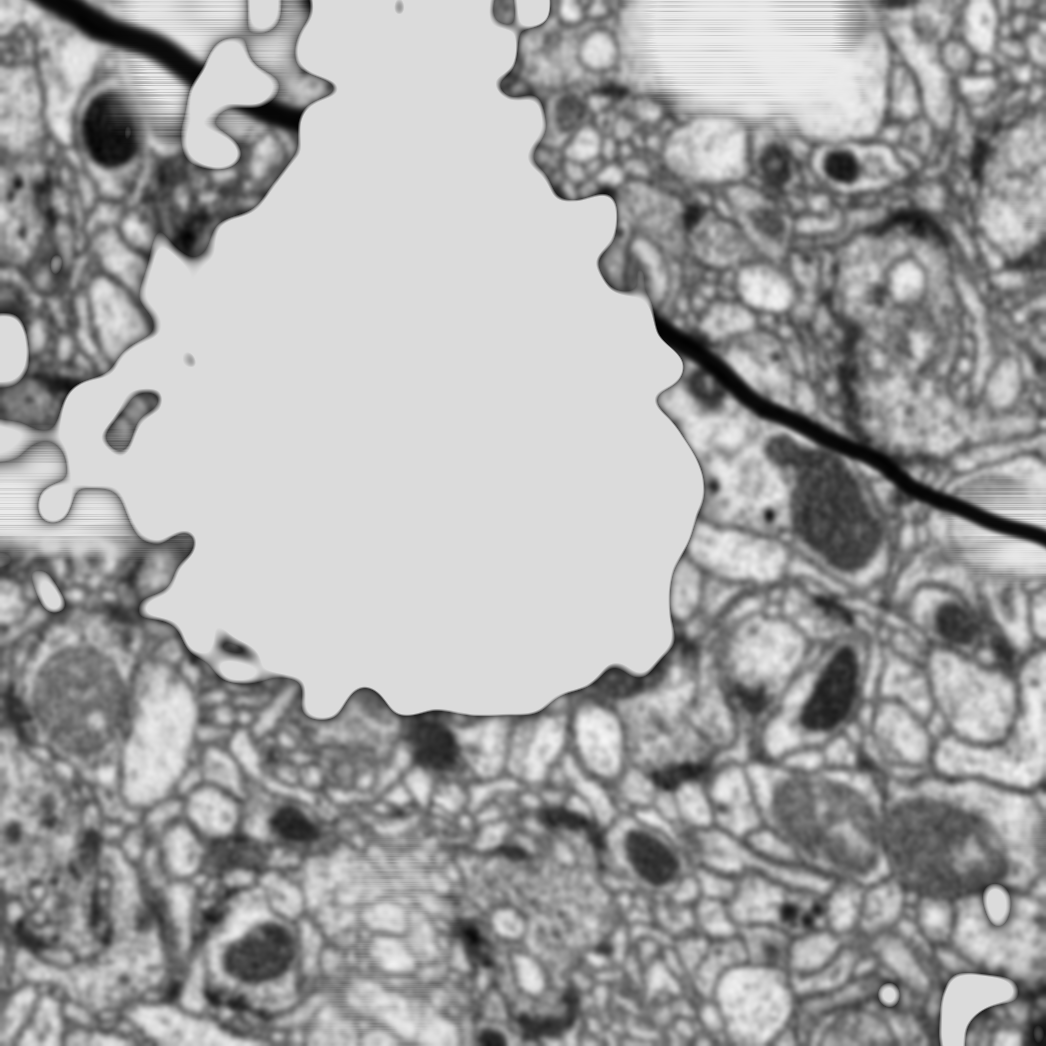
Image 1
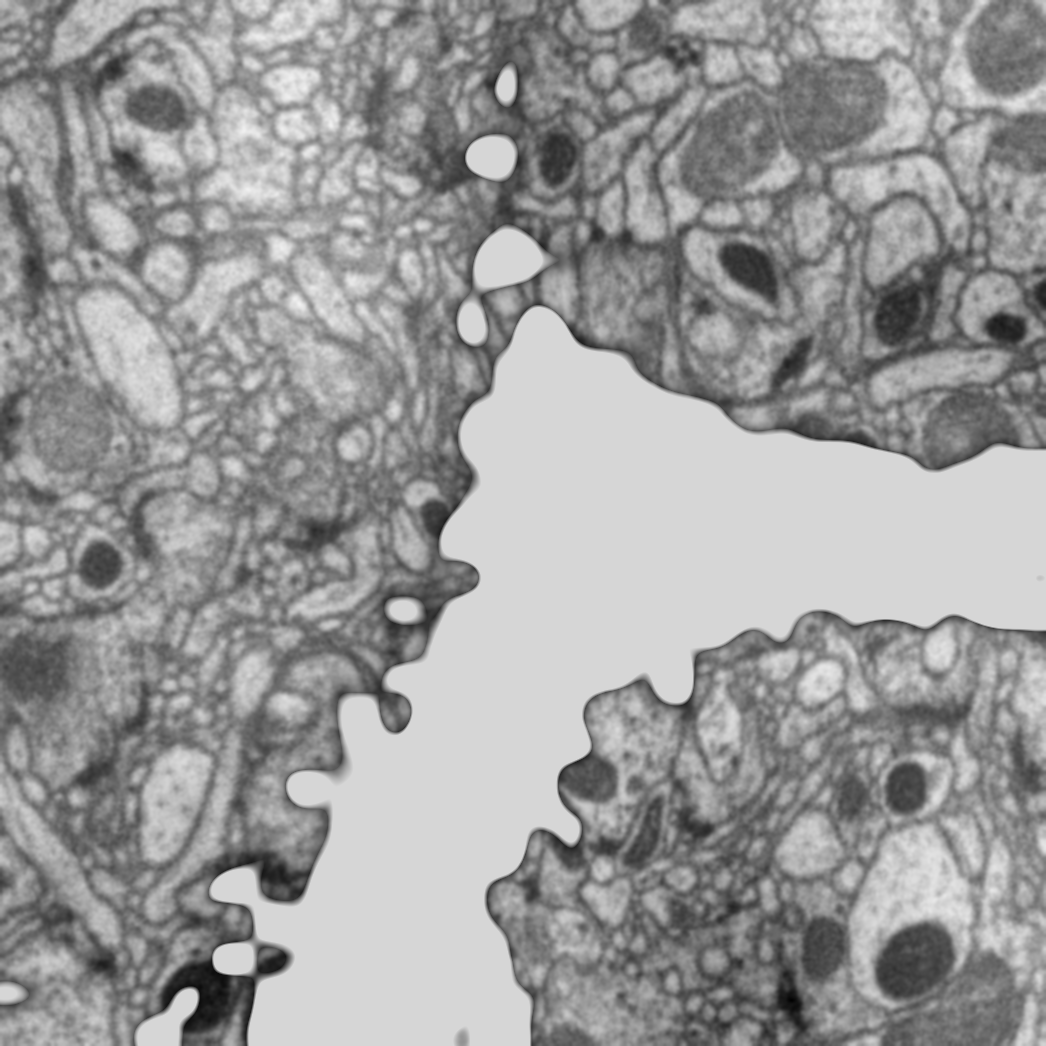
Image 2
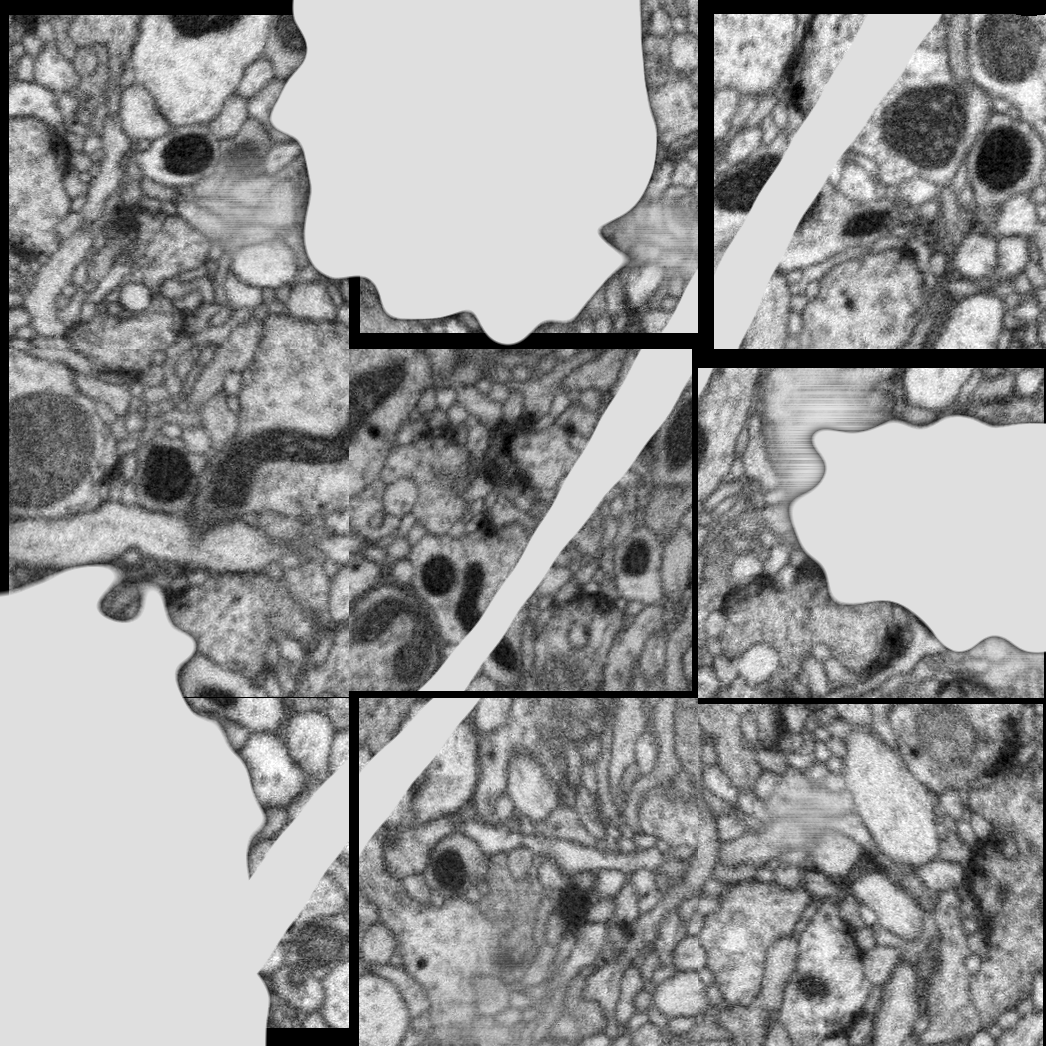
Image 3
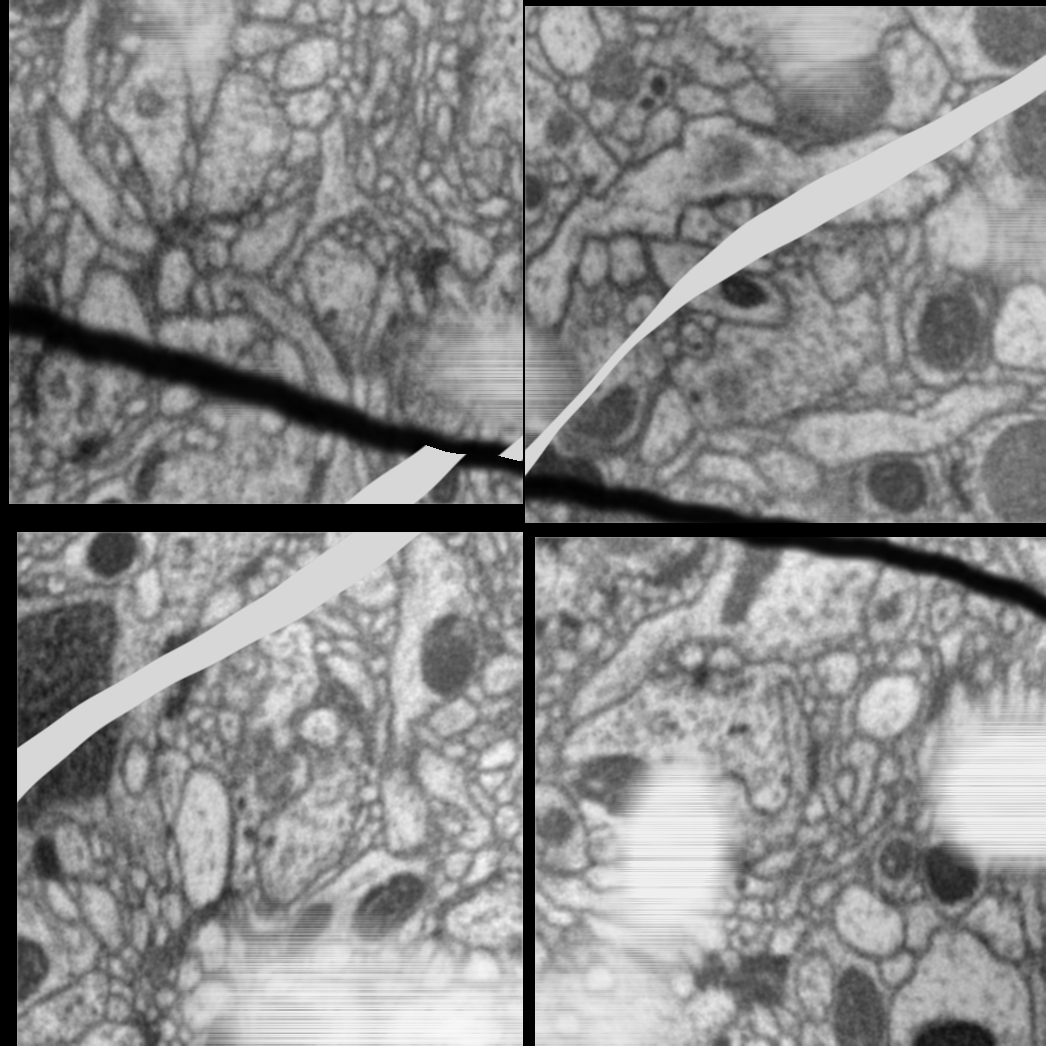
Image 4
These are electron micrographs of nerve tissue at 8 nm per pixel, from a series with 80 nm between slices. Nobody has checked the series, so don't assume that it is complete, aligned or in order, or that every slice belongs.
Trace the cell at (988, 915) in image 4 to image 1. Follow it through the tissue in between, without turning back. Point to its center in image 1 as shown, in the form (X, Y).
(905, 94)

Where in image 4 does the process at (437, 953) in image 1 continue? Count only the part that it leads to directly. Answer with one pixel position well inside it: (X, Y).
(337, 194)

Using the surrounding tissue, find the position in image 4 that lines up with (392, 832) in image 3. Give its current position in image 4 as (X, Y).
(587, 216)

